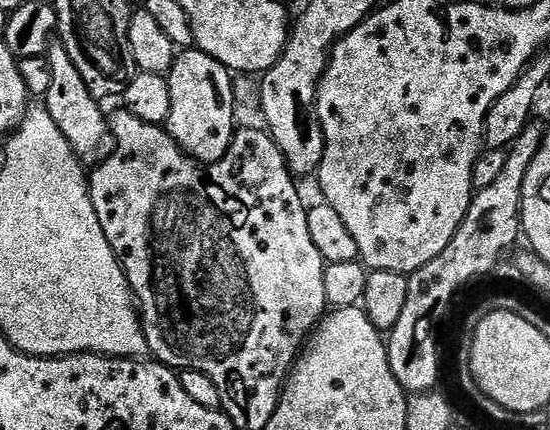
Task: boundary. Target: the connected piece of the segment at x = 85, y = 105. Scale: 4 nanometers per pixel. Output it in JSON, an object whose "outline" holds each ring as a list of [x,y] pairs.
{"outline":[[[62,44],[52,45],[45,57],[49,60],[49,68],[53,68],[53,84],[49,84],[45,109],[49,116],[53,116],[53,120],[57,120],[57,126],[61,132],[65,132],[69,144],[81,148],[82,161],[87,164],[98,163],[109,146],[109,118],[103,115],[99,107],[102,106],[100,99],[91,95],[86,80],[81,72],[77,72],[77,64],[69,60],[69,52]]]}

